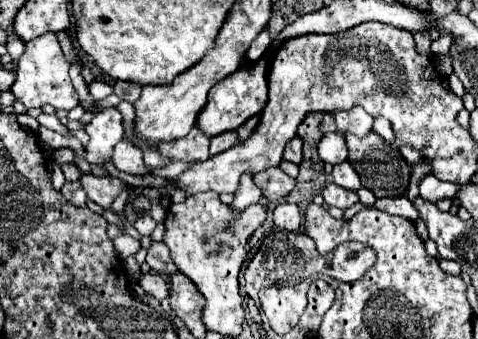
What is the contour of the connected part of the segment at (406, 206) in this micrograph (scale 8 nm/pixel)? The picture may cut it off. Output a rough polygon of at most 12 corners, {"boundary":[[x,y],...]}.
{"boundary":[[407,196],[378,198],[374,208],[405,216],[415,222],[419,218]]}

